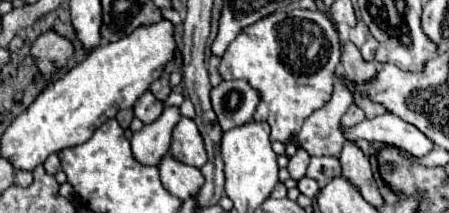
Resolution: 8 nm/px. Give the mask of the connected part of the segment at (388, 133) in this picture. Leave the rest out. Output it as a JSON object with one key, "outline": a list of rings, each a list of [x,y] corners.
{"outline":[[[383,114],[373,120],[363,120],[353,128],[343,128],[347,140],[369,140],[369,142],[387,142],[397,146],[413,156],[425,156],[433,150],[433,142],[421,134],[413,124],[397,118],[395,114]]]}

